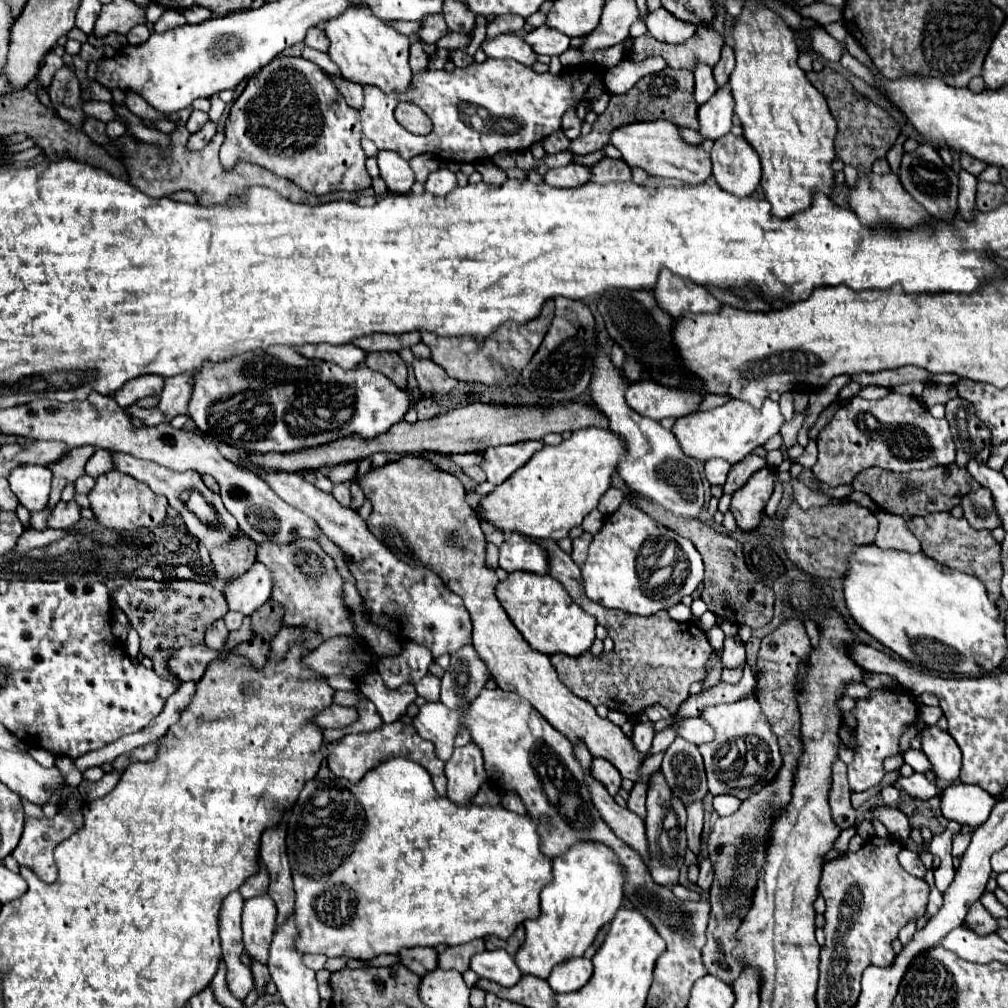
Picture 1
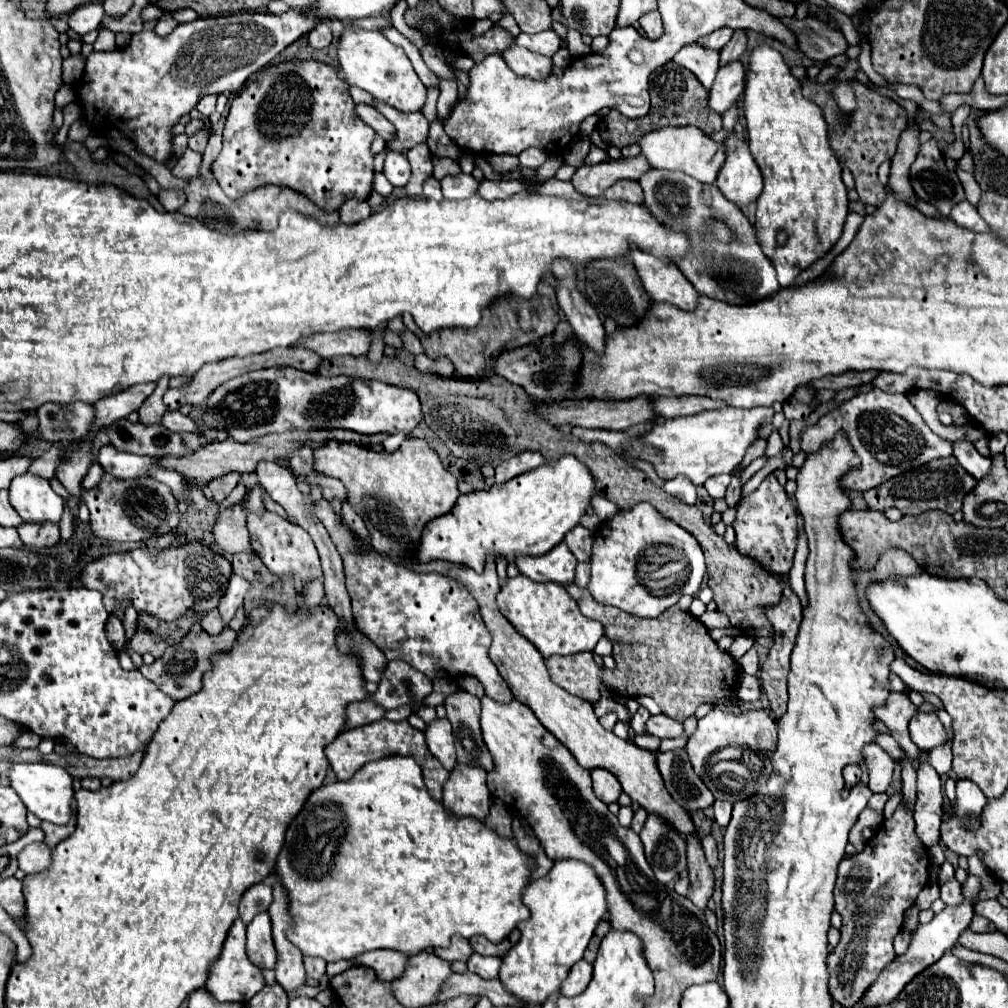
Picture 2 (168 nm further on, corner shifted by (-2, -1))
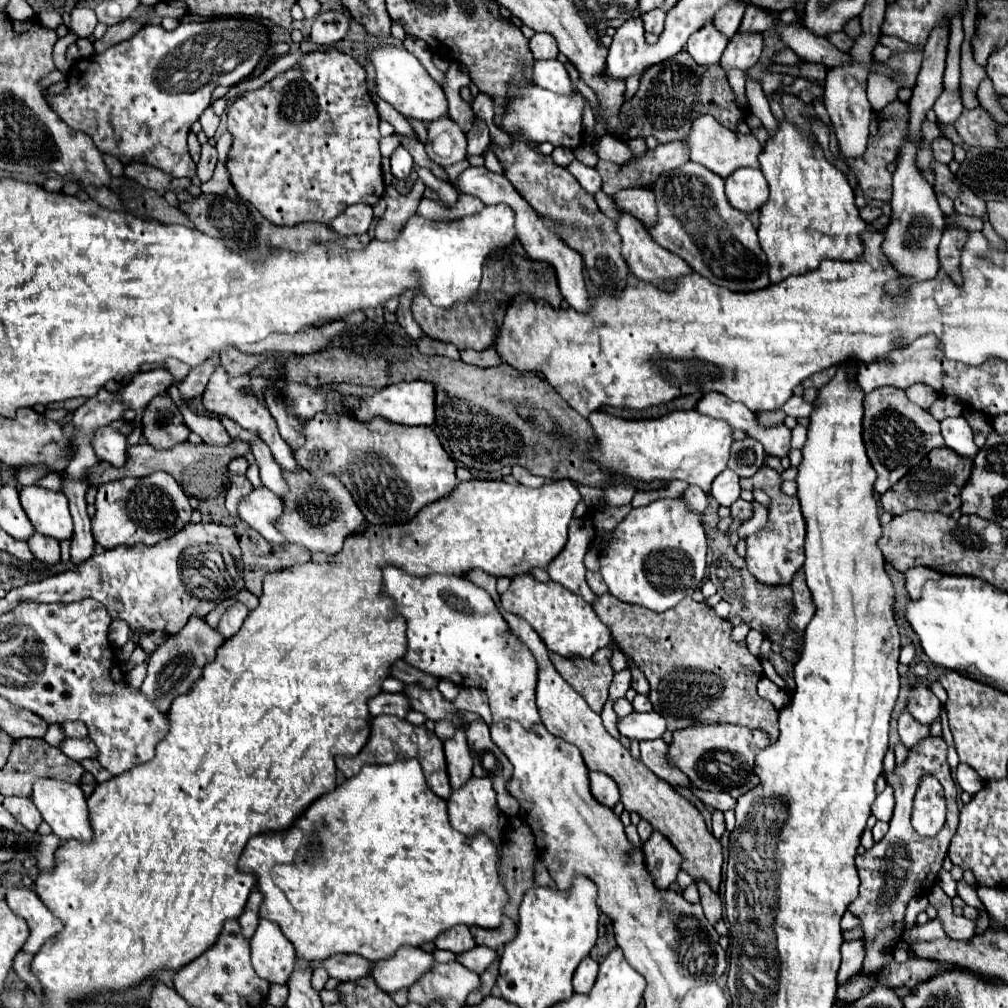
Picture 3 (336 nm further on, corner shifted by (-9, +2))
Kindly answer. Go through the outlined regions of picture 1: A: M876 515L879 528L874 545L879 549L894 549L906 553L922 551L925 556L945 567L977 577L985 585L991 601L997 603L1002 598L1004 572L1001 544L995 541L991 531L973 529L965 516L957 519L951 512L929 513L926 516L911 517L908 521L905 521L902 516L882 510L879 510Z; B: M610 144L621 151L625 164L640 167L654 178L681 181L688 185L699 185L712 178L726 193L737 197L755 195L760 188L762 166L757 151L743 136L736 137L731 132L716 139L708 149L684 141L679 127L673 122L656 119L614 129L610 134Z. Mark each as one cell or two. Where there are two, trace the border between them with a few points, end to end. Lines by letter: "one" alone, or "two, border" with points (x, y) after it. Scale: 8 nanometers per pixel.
A: two, border (906, 521), (906, 528), (919, 541), (922, 550)
B: two, border (709, 149), (711, 163), (712, 177)

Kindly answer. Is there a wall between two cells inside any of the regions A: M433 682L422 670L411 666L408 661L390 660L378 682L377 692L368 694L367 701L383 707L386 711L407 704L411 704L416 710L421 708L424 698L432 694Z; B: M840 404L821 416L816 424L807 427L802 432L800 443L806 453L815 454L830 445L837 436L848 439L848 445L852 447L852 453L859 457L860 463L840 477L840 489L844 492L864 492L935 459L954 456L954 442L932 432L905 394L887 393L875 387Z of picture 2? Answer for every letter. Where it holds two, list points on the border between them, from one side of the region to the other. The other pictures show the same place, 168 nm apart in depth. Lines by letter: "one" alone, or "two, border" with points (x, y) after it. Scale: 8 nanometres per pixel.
A: one
B: one

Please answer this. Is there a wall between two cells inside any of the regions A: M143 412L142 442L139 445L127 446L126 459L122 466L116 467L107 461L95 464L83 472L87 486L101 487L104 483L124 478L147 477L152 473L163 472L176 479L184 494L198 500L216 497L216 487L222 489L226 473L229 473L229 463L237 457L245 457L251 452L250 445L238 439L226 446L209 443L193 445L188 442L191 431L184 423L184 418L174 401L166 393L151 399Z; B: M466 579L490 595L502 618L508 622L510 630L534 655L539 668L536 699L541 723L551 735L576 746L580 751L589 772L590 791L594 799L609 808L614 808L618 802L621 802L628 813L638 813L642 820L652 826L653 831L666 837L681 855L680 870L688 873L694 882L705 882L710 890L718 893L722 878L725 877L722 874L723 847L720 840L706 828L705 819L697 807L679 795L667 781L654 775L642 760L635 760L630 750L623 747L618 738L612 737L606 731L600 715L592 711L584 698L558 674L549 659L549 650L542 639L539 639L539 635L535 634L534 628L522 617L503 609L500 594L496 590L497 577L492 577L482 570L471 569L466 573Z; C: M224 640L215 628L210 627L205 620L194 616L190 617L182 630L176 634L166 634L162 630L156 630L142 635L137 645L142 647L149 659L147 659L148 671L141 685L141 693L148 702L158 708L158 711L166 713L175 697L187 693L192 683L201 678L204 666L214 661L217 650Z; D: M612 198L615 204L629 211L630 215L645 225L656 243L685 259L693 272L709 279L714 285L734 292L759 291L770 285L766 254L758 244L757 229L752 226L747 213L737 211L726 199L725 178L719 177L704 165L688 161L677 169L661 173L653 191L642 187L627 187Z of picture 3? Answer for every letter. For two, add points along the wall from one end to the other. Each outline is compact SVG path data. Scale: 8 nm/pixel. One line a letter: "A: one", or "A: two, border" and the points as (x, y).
A: two, border (142, 441), (144, 440), (155, 449), (169, 448), (180, 442), (187, 442)
B: two, border (589, 772), (599, 771), (607, 774), (618, 789), (620, 801)
C: two, border (169, 634), (159, 644), (148, 655)
D: two, border (653, 191), (657, 209), (657, 220), (649, 230)

